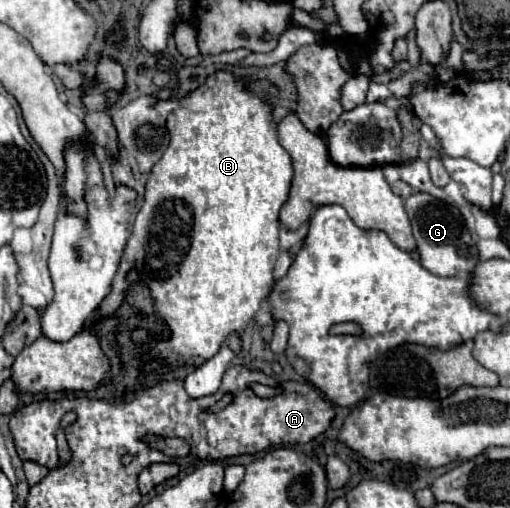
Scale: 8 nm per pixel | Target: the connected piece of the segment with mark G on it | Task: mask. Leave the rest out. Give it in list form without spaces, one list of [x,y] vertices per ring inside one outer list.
[[[416,193],[404,199],[406,213],[412,221],[414,237],[418,243],[418,253],[420,253],[420,263],[434,275],[440,277],[460,277],[460,275],[470,275],[474,273],[478,265],[478,249],[476,243],[470,237],[470,231],[466,229],[466,223],[460,215],[460,211],[444,201],[434,199],[428,193]]]

